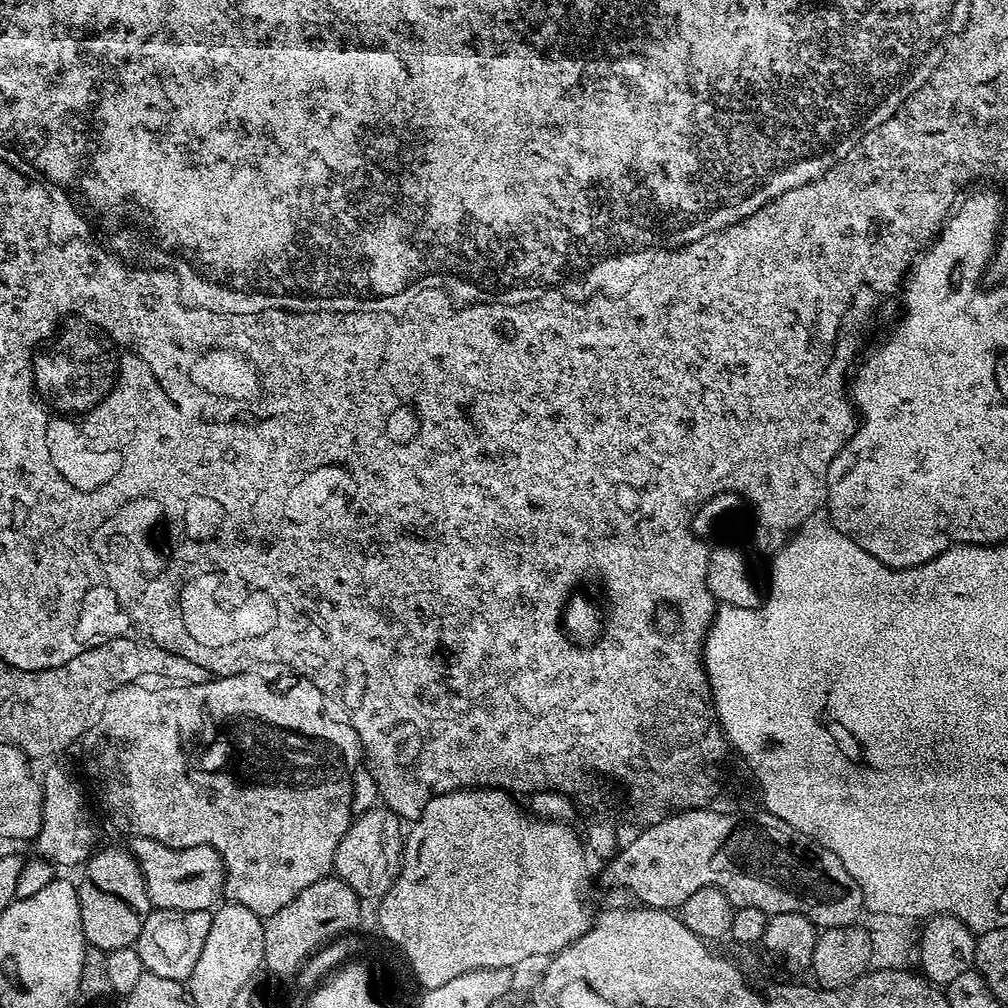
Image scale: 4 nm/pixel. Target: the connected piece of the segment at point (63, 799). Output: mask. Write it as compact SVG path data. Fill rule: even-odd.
M58 762L48 767L44 776L41 775L43 820L34 846L37 846L44 857L60 866L79 867L99 845L100 830L96 822L97 813L93 808L87 789L83 781L80 782L77 776L71 773L71 770L70 765Z

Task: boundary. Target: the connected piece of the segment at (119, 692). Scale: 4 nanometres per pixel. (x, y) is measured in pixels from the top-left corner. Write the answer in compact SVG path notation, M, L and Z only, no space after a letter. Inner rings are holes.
M256 670L239 672L233 676L210 678L201 684L187 682L168 682L164 688L147 688L144 682L133 682L107 692L101 700L97 700L88 718L88 726L84 730L84 772L87 783L94 794L99 811L108 815L108 820L128 838L141 836L154 842L162 842L162 846L171 848L189 848L190 846L210 846L218 850L224 863L224 896L233 904L246 906L246 910L254 910L261 918L278 914L286 902L298 898L306 886L314 886L322 878L333 875L336 862L338 842L352 825L352 775L356 767L362 764L360 739L334 707L331 700L314 682L303 678L292 680L272 680L259 676Z

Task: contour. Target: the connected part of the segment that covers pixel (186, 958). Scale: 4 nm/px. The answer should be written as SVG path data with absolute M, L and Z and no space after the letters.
M158 908L149 912L134 945L144 963L144 971L158 974L158 978L187 982L194 962L198 962L198 954L202 954L206 934L210 934L211 921L211 911L179 912Z

